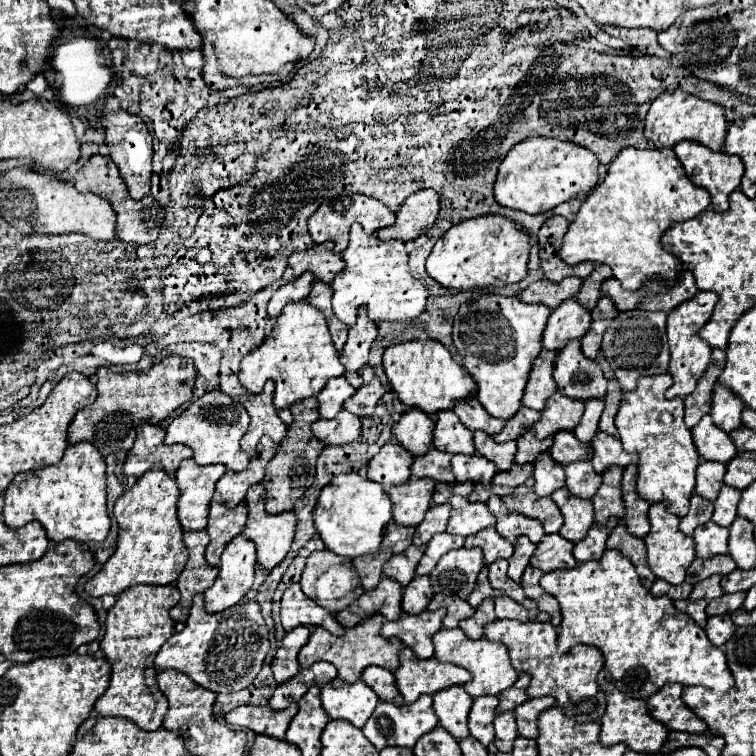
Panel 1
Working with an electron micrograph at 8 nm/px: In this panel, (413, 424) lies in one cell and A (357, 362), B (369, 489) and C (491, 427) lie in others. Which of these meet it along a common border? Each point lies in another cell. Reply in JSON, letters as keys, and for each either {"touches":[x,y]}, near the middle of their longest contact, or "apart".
{"A":"apart","B":"apart","C":"apart"}

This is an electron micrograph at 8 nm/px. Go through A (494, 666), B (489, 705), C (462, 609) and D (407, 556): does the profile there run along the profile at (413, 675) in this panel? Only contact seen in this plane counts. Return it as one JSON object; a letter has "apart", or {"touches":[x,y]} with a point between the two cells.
{"A":{"touches":[456,665]},"B":"apart","C":"apart","D":"apart"}

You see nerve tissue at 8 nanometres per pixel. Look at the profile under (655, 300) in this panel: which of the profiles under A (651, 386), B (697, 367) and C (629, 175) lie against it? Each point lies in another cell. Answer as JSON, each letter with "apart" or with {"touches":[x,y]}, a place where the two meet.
{"A":"apart","B":{"touches":[683,301]},"C":{"touches":[644,281]}}

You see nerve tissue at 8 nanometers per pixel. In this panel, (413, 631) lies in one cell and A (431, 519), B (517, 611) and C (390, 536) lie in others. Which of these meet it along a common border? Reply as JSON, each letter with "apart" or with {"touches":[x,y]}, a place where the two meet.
{"A":"apart","B":"apart","C":"apart"}

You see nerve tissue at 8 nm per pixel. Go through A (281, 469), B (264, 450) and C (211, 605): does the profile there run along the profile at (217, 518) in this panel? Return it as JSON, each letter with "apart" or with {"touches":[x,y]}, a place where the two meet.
{"A":"apart","B":{"touches":[224,503]},"C":{"touches":[225,546]}}

